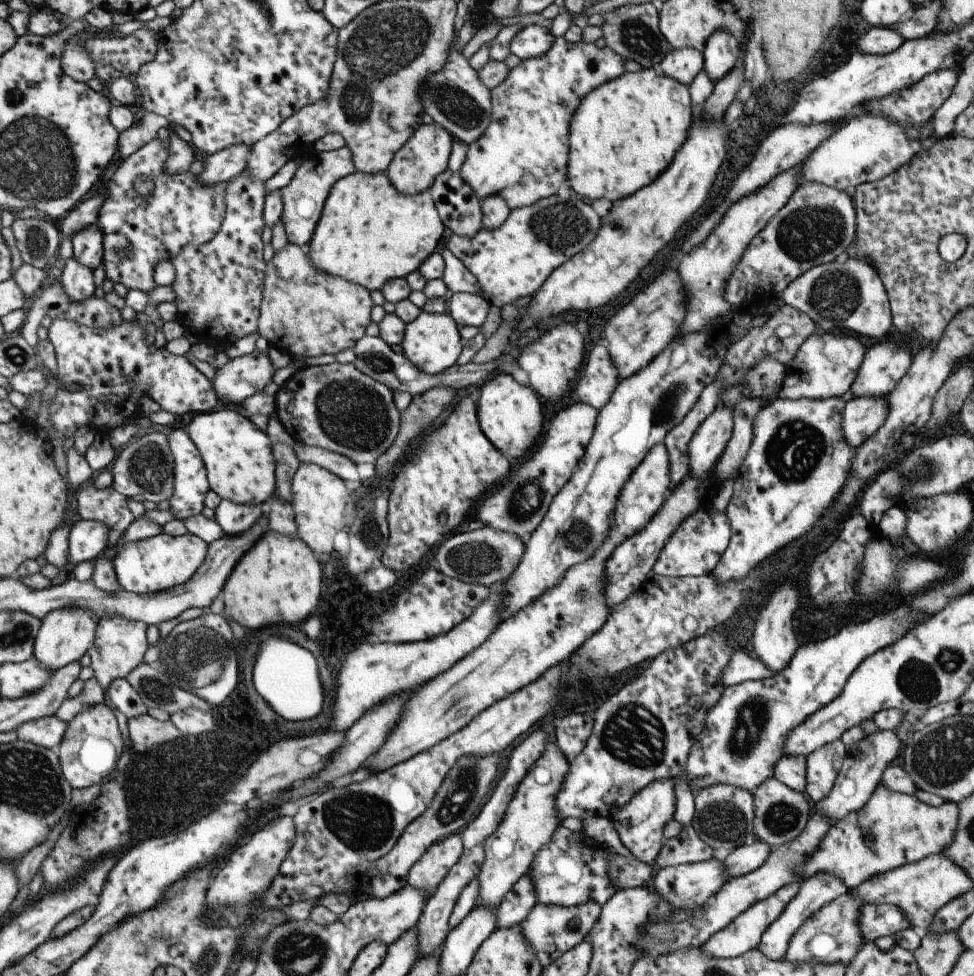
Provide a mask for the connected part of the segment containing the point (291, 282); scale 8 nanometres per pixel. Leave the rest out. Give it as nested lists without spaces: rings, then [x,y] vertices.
[[[289,242],[281,250],[275,251],[271,260],[264,265],[261,294],[256,321],[257,334],[266,338],[270,347],[283,350],[291,357],[334,355],[345,348],[352,349],[371,322],[369,310],[374,305],[368,290],[345,279],[316,271],[311,266],[304,248]]]

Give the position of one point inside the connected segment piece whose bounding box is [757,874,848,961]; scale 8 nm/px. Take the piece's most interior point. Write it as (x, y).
(820, 889)

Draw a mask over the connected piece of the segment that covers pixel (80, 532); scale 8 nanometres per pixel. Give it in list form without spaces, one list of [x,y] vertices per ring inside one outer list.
[[[98,520],[71,521],[68,532],[68,563],[77,564],[100,555],[108,546],[107,525]]]

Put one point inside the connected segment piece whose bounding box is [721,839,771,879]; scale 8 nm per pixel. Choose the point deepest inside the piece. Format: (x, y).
(744, 859)

